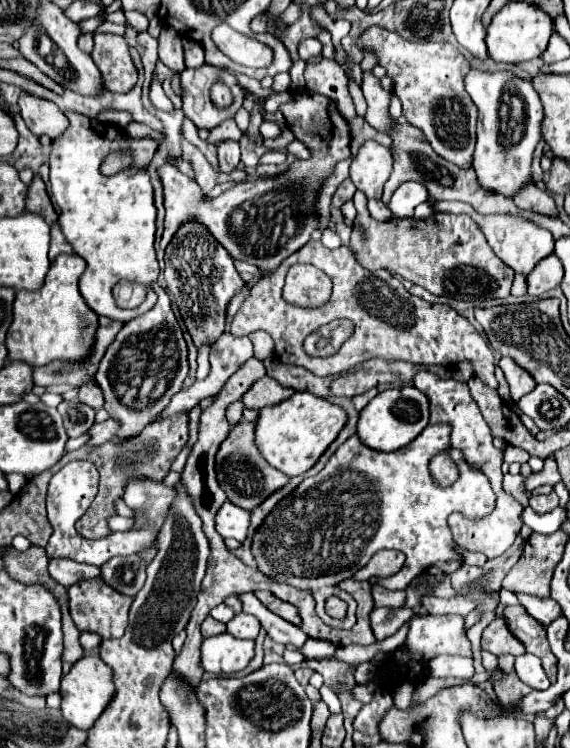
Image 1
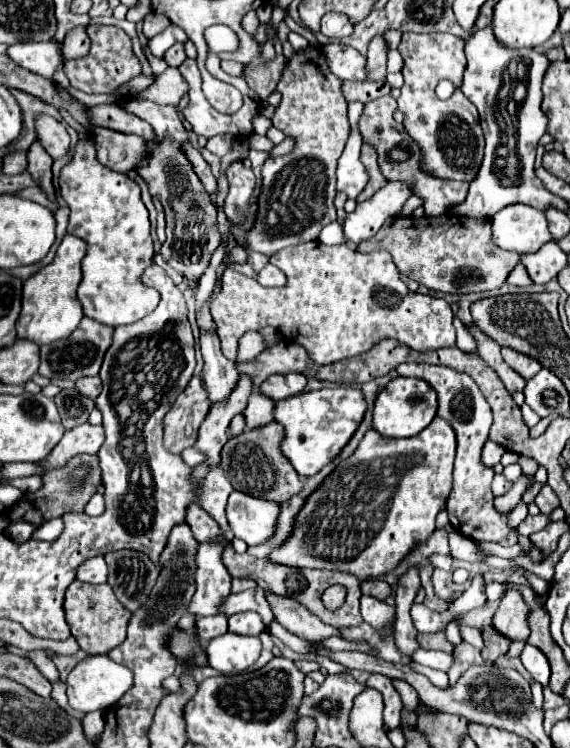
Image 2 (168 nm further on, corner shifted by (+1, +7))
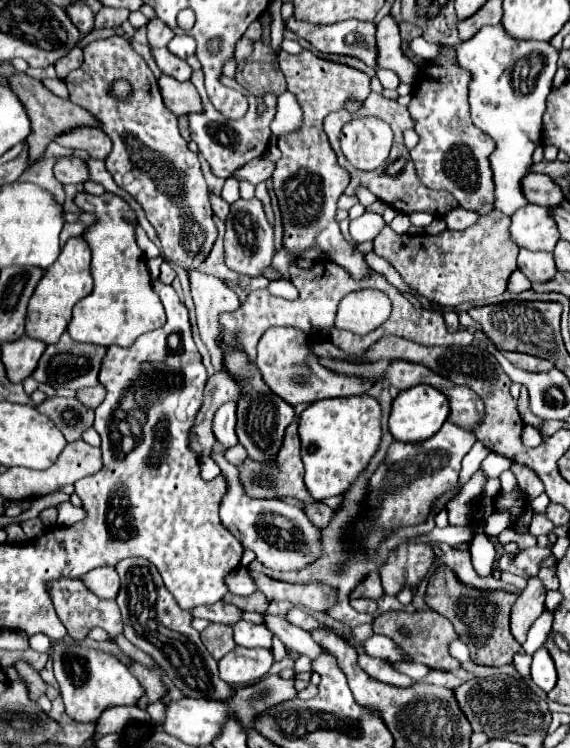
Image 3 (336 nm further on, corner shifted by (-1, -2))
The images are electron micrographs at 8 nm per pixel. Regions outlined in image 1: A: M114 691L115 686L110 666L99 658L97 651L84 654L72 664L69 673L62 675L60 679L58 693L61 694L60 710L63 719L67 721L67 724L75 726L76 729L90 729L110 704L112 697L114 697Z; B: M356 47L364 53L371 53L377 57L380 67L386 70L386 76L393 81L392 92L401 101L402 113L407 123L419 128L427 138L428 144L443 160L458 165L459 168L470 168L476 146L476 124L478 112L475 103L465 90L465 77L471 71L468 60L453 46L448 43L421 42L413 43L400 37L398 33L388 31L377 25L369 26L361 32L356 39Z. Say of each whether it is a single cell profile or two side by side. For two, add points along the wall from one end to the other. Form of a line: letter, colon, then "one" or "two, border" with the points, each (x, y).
A: one
B: one

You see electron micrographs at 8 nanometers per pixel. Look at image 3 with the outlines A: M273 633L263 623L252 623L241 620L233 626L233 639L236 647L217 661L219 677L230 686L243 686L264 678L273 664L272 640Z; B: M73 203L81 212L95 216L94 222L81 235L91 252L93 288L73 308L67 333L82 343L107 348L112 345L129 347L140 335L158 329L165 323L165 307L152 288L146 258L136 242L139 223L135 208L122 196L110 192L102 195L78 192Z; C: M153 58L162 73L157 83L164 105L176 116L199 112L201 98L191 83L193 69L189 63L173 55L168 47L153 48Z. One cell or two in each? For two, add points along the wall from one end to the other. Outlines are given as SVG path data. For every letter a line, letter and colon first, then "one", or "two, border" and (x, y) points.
A: two, border (236, 645), (263, 647), (270, 650)
B: one
C: two, border (162, 74), (167, 74), (179, 80), (190, 80)

